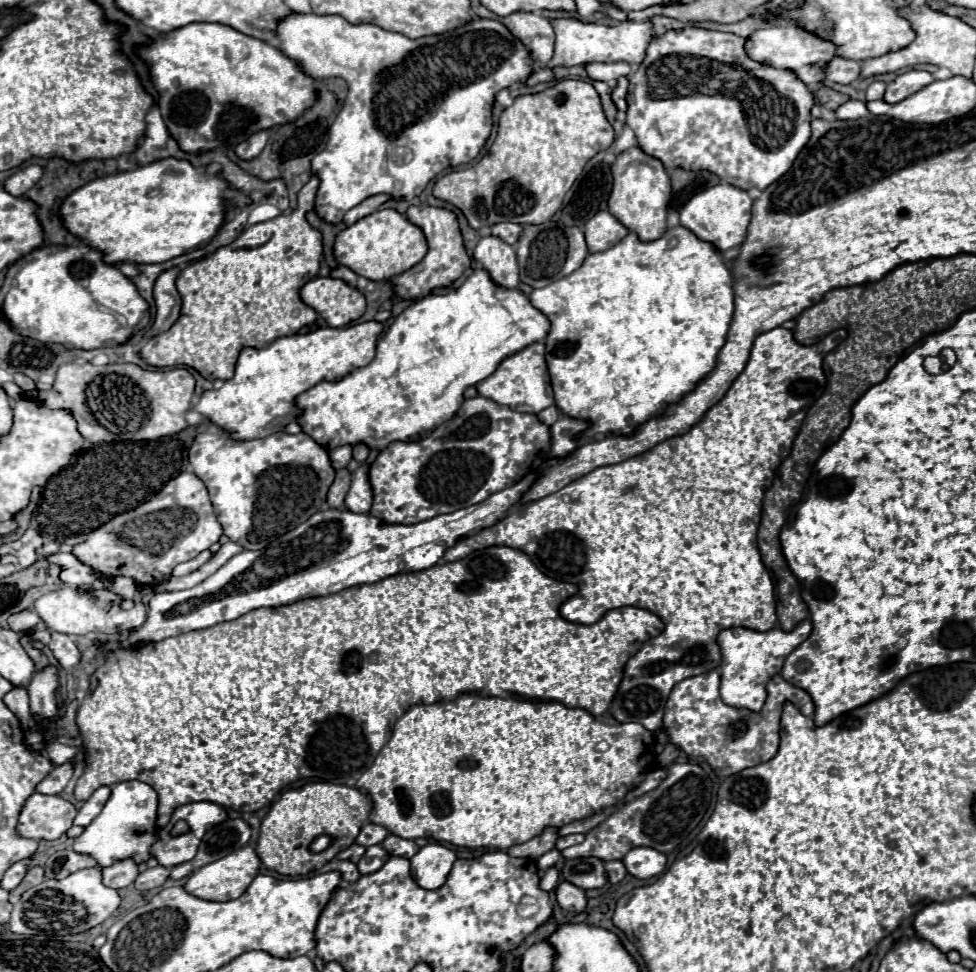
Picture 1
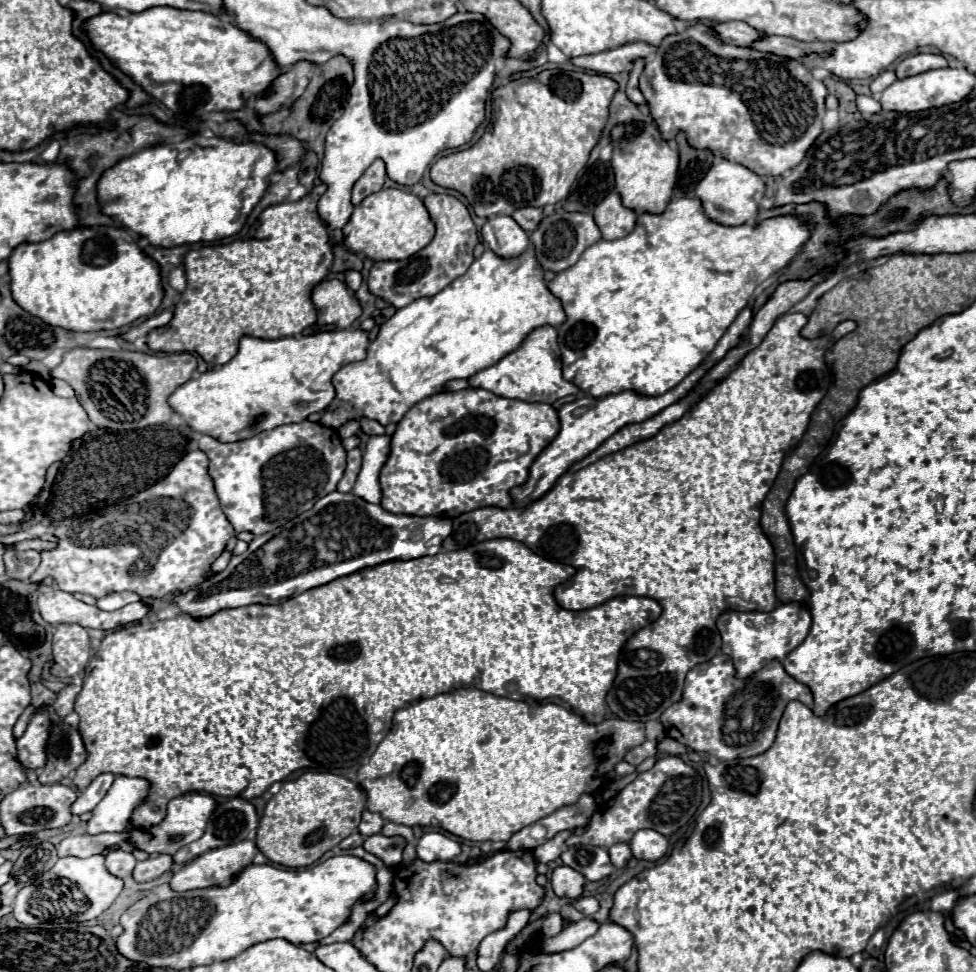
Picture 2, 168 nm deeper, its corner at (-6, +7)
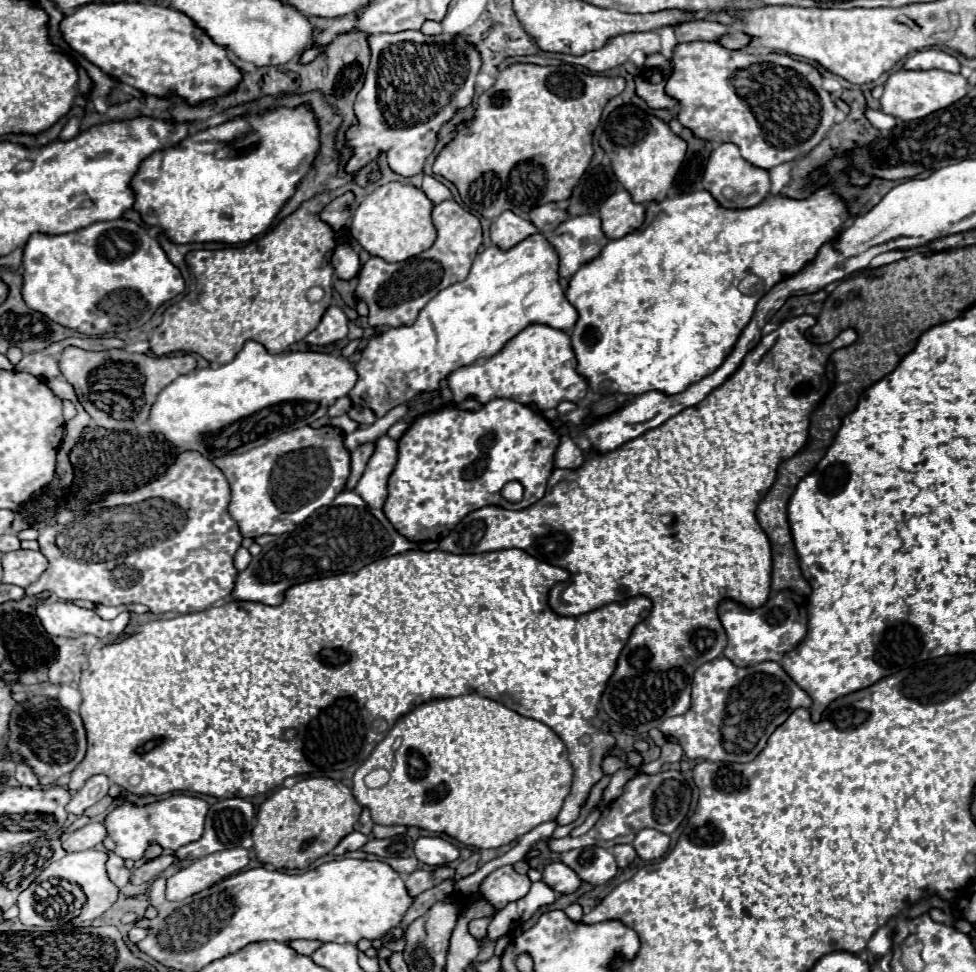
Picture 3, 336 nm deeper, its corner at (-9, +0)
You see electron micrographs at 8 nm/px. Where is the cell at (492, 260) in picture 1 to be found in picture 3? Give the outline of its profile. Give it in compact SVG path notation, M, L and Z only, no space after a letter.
M503 212L499 218L491 224L491 242L503 250L513 248L515 244L523 242L527 236L533 236L537 228L513 212Z

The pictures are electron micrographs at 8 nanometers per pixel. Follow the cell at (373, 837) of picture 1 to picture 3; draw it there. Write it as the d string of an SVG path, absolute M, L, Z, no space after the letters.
M363 810L363 814L361 814L361 818L359 818L359 822L357 822L357 830L361 832L361 834L365 834L365 836L371 836L371 830L373 830L373 820L371 820L371 814L367 812L367 810Z

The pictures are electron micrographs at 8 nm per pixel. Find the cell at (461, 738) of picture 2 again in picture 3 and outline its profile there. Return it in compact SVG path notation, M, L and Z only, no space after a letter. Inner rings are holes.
M465 694L425 702L401 716L355 772L353 794L361 806L369 808L375 824L417 826L451 836L473 849L495 849L519 840L543 822L555 820L571 790L571 780L573 766L567 746L547 724L525 718L485 696ZM375 768L385 768L391 778L381 788L367 788L363 778Z

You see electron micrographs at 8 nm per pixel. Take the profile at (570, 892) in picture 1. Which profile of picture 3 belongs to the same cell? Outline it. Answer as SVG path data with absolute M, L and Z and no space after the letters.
M553 862L545 866L543 882L557 894L571 894L581 886L579 876L575 876L575 872L571 872L571 868L567 868L563 862Z

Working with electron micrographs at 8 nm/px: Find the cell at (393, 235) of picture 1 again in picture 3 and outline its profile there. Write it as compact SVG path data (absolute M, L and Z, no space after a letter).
M389 182L363 198L353 214L349 234L371 256L379 256L387 262L403 262L431 248L435 242L437 232L431 222L431 208L433 202L421 190L401 182Z

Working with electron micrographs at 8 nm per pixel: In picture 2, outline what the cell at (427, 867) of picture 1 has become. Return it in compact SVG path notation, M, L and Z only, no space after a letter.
M432 831L424 833L416 845L418 859L422 861L450 861L456 855L460 855L460 843L446 837L444 833Z

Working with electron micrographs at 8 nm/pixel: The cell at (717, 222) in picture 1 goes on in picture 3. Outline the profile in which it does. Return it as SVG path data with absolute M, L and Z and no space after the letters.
M721 144L717 146L707 162L705 176L703 176L703 188L723 206L723 208L753 208L759 206L769 196L769 172L751 166L745 162L739 154L739 148L735 144Z

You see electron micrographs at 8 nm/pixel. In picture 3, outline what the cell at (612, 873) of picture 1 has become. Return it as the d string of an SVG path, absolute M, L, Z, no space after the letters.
M621 844L621 846L613 846L611 854L615 856L615 862L619 868L627 868L635 858L635 848L631 844Z

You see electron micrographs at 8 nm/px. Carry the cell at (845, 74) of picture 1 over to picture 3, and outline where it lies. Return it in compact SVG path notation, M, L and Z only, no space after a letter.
M731 30L727 36L723 36L719 40L719 44L723 44L725 48L731 48L731 50L741 50L751 44L751 36L747 36L743 30Z

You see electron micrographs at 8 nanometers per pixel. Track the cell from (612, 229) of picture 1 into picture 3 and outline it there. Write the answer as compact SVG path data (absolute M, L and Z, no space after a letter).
M621 190L605 200L599 216L605 236L609 240L617 240L641 228L645 220L645 208L643 204L635 204L629 192Z

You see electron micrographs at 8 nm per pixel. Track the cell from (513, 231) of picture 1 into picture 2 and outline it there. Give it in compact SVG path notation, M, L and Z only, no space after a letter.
M522 207L522 209L516 209L516 213L512 213L512 217L516 219L516 223L522 229L534 231L538 227L538 223L544 219L544 211L540 207Z

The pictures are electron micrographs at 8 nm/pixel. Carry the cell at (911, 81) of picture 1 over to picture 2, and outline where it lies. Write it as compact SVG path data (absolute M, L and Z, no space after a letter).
M916 53L910 55L906 59L902 59L896 65L896 75L898 79L916 75L916 73L924 73L928 69L940 69L940 67L948 67L948 61L944 55L934 55L934 53Z

